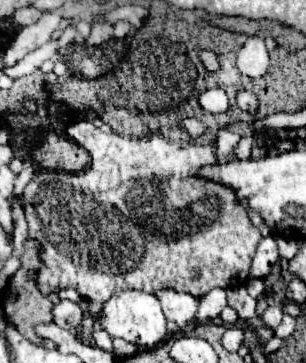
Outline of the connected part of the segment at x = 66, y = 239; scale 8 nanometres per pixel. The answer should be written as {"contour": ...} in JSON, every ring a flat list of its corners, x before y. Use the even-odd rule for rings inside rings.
{"contour":[[88,120,68,126,66,134,88,150,92,164,78,174,50,170,36,172,26,188,24,212,30,238,38,240,44,250,44,266,38,272,38,288,42,294,72,288,86,300,106,302,112,294,124,290,142,290,156,294,162,288,172,288,176,292,186,292,194,298,202,298,216,286,232,288,246,284,250,264,258,242,262,240,262,234,250,222,246,210,236,202,230,188,194,176,200,166,218,162,214,146,174,142,166,140,160,134,132,140,114,132,104,134],[88,194,96,202,88,202],[140,234,144,236,144,252,140,252],[106,244,112,254,106,254]]}

